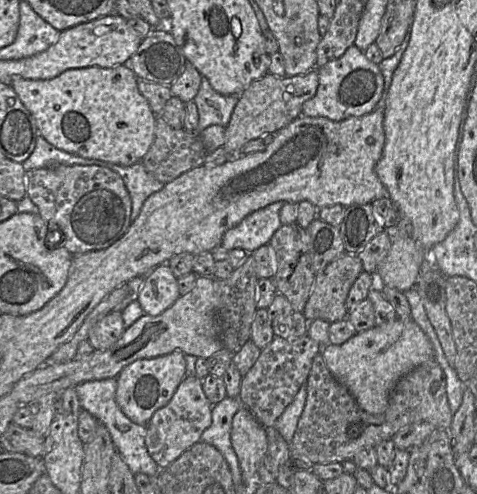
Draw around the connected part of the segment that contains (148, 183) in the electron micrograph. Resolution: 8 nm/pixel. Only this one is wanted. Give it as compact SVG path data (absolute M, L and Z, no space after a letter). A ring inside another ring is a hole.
M62 150L58 151L78 159L78 165L98 165L108 167L118 173L123 179L132 201L131 221L134 221L138 217L145 200L153 193L160 191L165 185L154 178L145 169L141 161L131 166L120 166L97 159L82 158Z

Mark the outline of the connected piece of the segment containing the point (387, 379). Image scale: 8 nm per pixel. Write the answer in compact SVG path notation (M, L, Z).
M396 318L356 333L341 345L322 347L324 362L332 376L347 388L362 410L373 415L386 411L391 392L402 376L434 359L432 343L412 318Z

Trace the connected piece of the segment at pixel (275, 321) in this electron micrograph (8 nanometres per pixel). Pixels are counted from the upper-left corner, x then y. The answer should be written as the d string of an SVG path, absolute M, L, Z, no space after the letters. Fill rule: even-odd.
M276 293L267 311L271 319L274 336L293 339L307 334L309 321L303 313L294 310L282 294Z

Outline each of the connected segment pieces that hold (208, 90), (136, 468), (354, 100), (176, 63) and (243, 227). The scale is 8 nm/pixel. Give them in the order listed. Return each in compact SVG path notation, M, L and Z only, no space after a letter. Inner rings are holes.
M202 77L199 91L193 100L199 114L196 133L211 125L226 127L239 98L239 94L222 95L216 92L208 79Z
M116 378L87 381L75 387L81 409L89 412L98 422L106 426L117 452L122 460L127 464L130 471L134 475L143 473L149 477L156 477L161 469L151 458L146 448L146 425L135 424L123 413L116 402L116 390Z
M354 45L350 46L340 58L331 60L319 68L318 76L319 85L316 94L302 105L304 116L326 117L333 121L363 116L376 108L384 90L384 78L379 65L369 61L365 53Z
M152 29L129 58L138 79L171 86L182 74L186 58L169 31Z
M277 201L249 214L238 225L225 232L220 246L228 251L243 249L252 253L269 244L273 234L282 225L279 211L285 203Z

